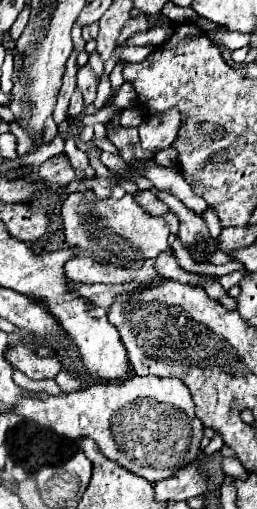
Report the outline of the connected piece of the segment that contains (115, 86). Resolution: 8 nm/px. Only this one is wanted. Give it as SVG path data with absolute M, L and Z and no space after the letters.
M120 60L112 70L110 74L110 84L111 84L111 90L112 94L114 92L118 92L118 89L121 87L121 85L124 83L123 76L122 76L122 68L124 66L124 62Z

